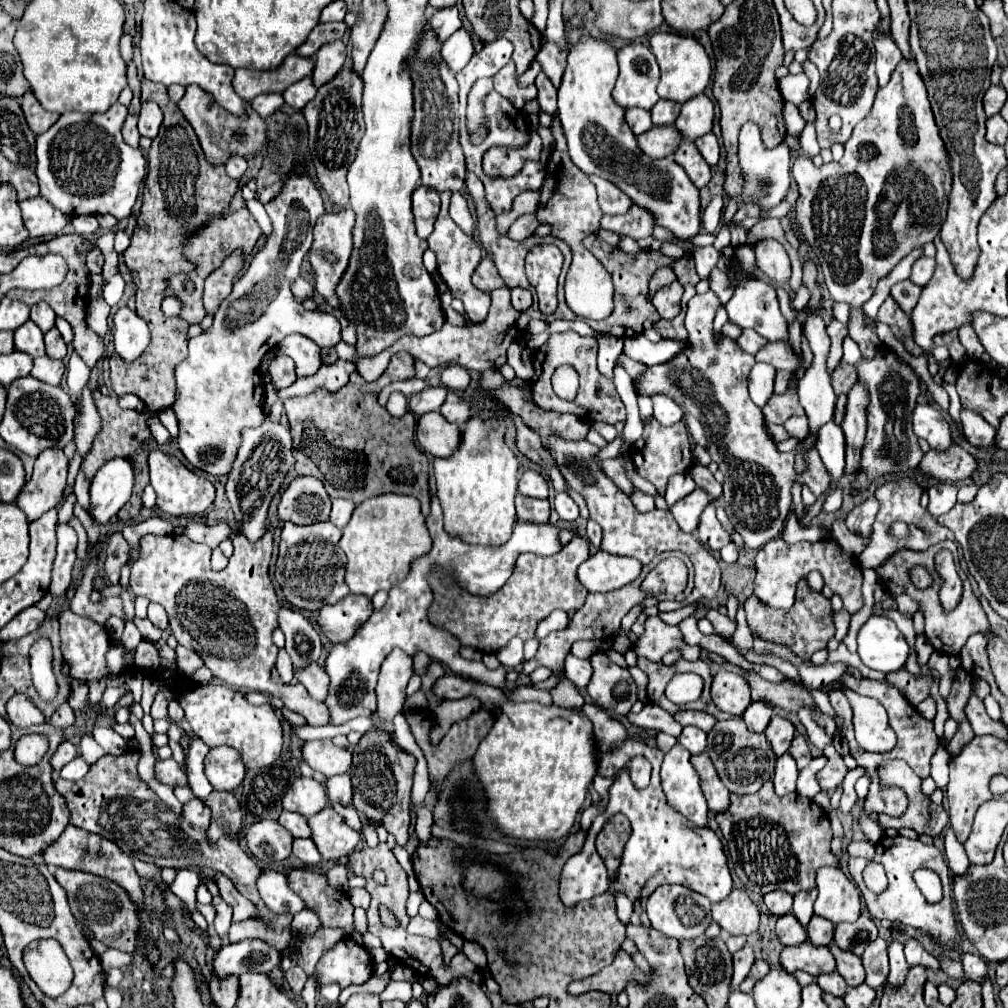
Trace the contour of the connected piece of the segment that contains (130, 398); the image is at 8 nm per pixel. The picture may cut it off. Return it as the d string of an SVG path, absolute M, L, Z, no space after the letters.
M123 394L123 396L119 396L117 402L119 402L121 408L129 408L129 410L143 410L145 408L143 400L135 394Z

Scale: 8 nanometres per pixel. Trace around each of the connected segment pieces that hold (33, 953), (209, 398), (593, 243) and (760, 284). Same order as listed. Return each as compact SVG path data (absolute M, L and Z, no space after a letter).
M53 938L35 940L25 948L25 966L37 986L51 998L61 996L73 980L73 970L63 948Z
M287 174L283 178L281 194L275 196L269 204L265 204L265 210L273 222L273 234L267 238L265 246L251 258L249 268L243 272L243 276L233 284L233 292L221 302L211 328L201 336L189 340L187 360L181 362L175 370L177 400L173 404L173 412L179 420L179 438L177 438L179 448L191 466L215 476L223 476L231 472L231 462L235 462L235 450L239 450L241 430L255 428L265 418L263 382L259 374L261 358L267 352L271 352L287 334L303 334L305 338L311 338L319 348L333 348L337 346L337 342L341 342L339 320L327 312L305 310L301 300L293 298L287 284L299 276L303 256L309 252L313 242L315 222L325 212L319 190L307 176Z
M591 234L591 236L585 238L585 248L589 252L593 252L593 256L609 270L609 274L613 276L613 282L615 282L615 310L613 310L613 314L605 322L589 322L599 334L601 332L609 332L609 334L615 334L615 336L623 338L623 336L631 336L631 334L643 332L643 320L645 318L659 320L657 310L647 300L647 284L649 284L651 274L657 268L671 266L675 262L673 258L667 258L667 256L663 256L657 250L645 250L641 254L625 254L619 248L609 246L607 242L603 242L595 234Z
M743 278L735 292L733 298L725 304L727 316L731 324L743 326L743 328L751 328L757 334L765 336L769 342L787 342L789 340L789 332L787 332L787 320L783 318L783 314L779 312L779 302L777 302L777 292L775 286L763 282L763 280L753 280L753 278Z

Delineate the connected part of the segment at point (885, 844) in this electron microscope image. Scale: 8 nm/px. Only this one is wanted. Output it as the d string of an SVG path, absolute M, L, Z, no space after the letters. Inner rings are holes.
M883 836L877 842L877 854L873 856L871 862L881 862L887 878L889 878L889 886L887 890L883 890L881 894L871 892L865 882L863 882L863 868L867 866L865 858L851 858L849 860L849 872L853 876L853 880L857 882L857 886L863 892L863 898L867 902L867 908L871 912L873 918L877 920L891 920L891 922L903 922L907 926L913 926L921 932L925 932L927 936L931 936L935 942L939 942L943 948L953 950L959 946L959 938L961 934L957 932L957 922L955 922L955 914L953 914L953 896L951 896L951 878L949 878L949 866L945 862L945 856L941 854L941 850L935 844L923 844L919 840L909 840L903 836L897 838L887 838ZM919 868L929 868L933 872L939 874L939 878L943 880L943 900L937 904L929 904L925 900L925 896L921 894L921 890L915 886L913 882L913 872Z

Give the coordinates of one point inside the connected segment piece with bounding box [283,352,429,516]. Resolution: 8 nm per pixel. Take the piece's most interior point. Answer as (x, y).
(330, 430)

